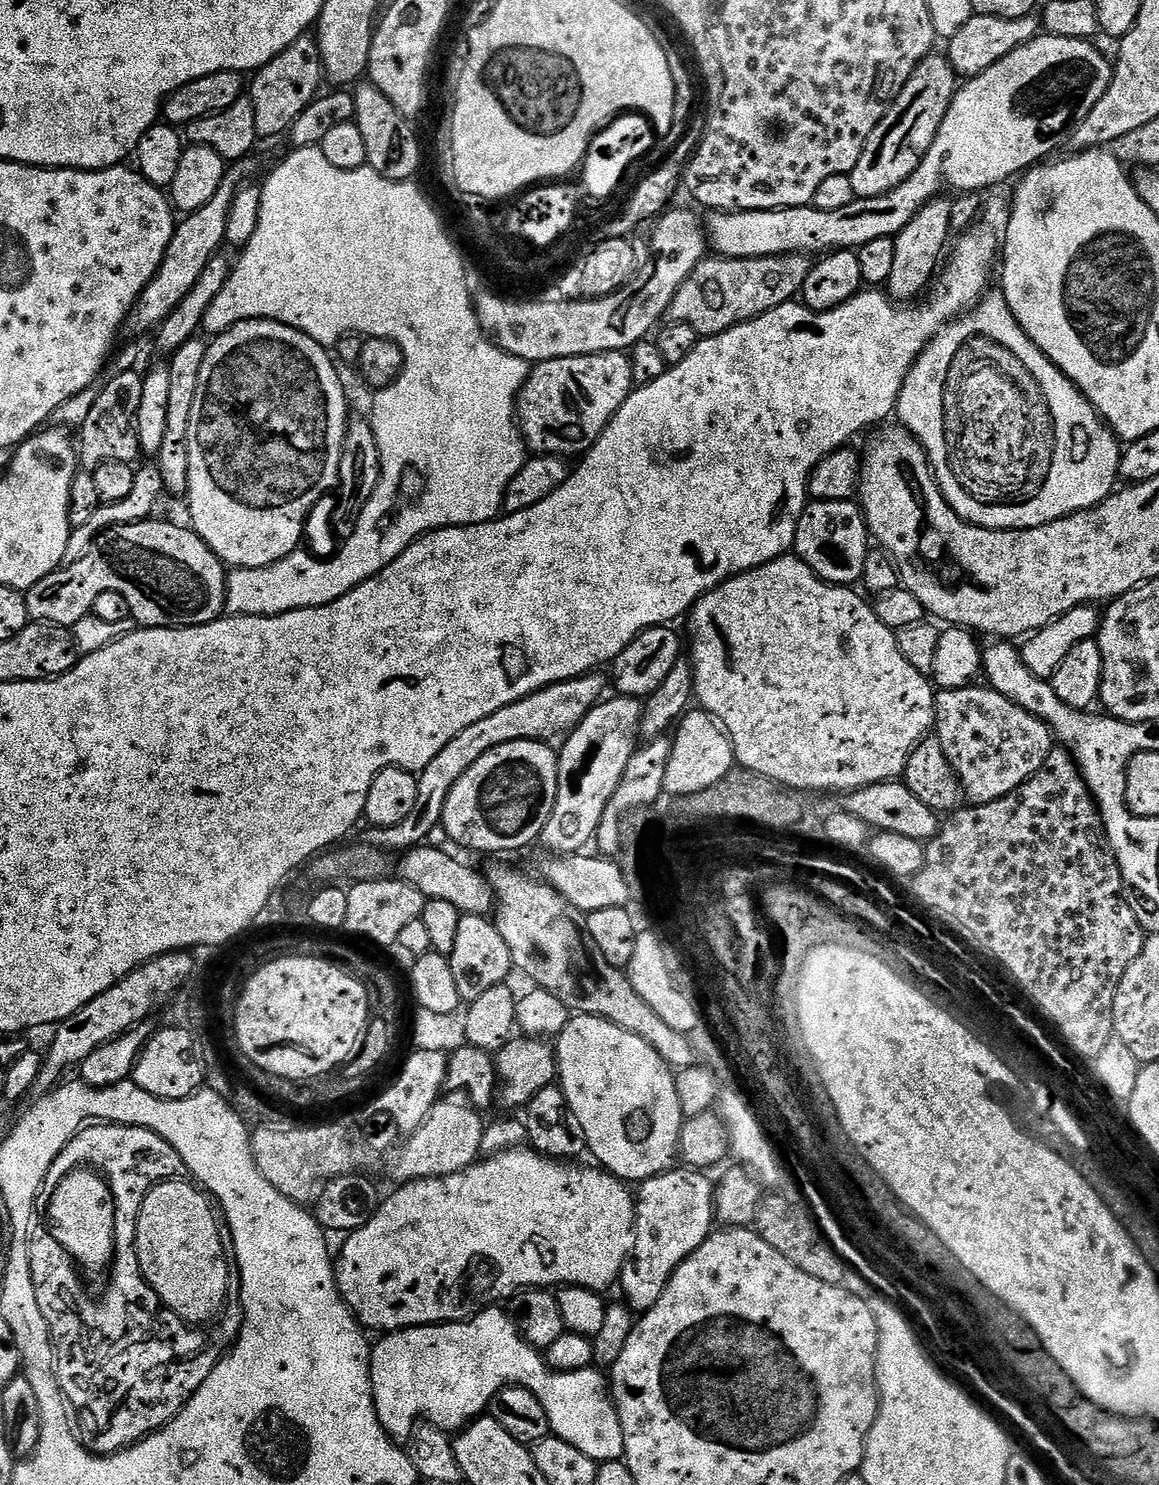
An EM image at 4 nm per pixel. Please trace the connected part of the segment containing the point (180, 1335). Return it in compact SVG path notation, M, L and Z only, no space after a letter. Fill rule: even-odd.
M101 1123L99 1125L99 1128L100 1128L100 1137L96 1137L94 1133L88 1132L89 1130L81 1130L73 1140L71 1140L70 1142L66 1142L66 1146L62 1150L62 1154L58 1154L58 1158L56 1159L55 1162L52 1163L52 1168L61 1168L63 1172L67 1173L69 1171L69 1168L70 1168L70 1162L68 1160L77 1160L77 1162L80 1163L77 1165L80 1165L80 1166L87 1165L84 1163L86 1163L87 1160L91 1158L92 1148L96 1148L97 1154L100 1155L101 1162L104 1164L108 1164L108 1172L106 1171L107 1179L109 1181L111 1181L111 1183L113 1185L128 1184L128 1188L120 1188L119 1189L117 1187L115 1189L115 1191L113 1191L113 1193L112 1193L112 1197L114 1198L114 1202L116 1203L116 1250L115 1250L115 1253L112 1257L112 1263L110 1265L110 1273L112 1272L112 1281L109 1282L108 1289L106 1289L104 1292L104 1297L100 1298L99 1300L95 1300L95 1298L92 1297L91 1294L88 1293L86 1289L84 1289L83 1282L80 1281L78 1277L76 1277L76 1272L78 1273L78 1265L77 1265L76 1261L73 1260L70 1253L68 1253L68 1251L66 1249L64 1249L64 1247L62 1247L62 1245L59 1244L59 1242L57 1242L57 1240L54 1240L54 1239L49 1239L47 1241L48 1244L38 1244L38 1242L30 1243L30 1274L34 1278L34 1294L38 1294L38 1306L42 1306L42 1314L46 1314L46 1324L49 1326L50 1332L51 1332L53 1349L56 1353L56 1370L55 1370L56 1381L58 1383L60 1383L60 1388L63 1389L63 1391L64 1391L64 1399L68 1401L69 1405L71 1405L71 1407L73 1409L75 1409L75 1411L76 1411L76 1408L78 1411L80 1411L80 1428L79 1428L79 1424L78 1424L78 1435L79 1435L84 1447L87 1448L89 1452L95 1452L97 1456L110 1456L110 1455L112 1455L113 1452L121 1452L123 1448L131 1448L132 1445L137 1444L137 1442L140 1440L143 1440L144 1437L149 1436L149 1434L151 1432L157 1432L159 1430L159 1428L164 1428L165 1426L168 1425L168 1423L170 1423L172 1421L172 1419L175 1418L175 1416L178 1415L178 1413L180 1413L182 1411L182 1409L186 1406L186 1402L190 1402L190 1398L198 1390L198 1386L202 1386L202 1382L206 1382L206 1378L210 1378L210 1370L214 1370L214 1366L218 1363L219 1360L221 1360L221 1358L223 1358L223 1356L226 1355L226 1350L231 1348L232 1345L236 1343L237 1338L240 1336L240 1324L242 1321L244 1321L244 1307L242 1306L242 1302L238 1298L233 1299L231 1301L231 1303L229 1303L227 1305L227 1307L225 1307L222 1315L219 1317L218 1323L215 1325L215 1327L213 1327L211 1329L211 1331L213 1330L212 1336L211 1336L211 1334L208 1333L208 1330L205 1330L203 1327L189 1326L189 1325L185 1324L184 1320L182 1318L178 1318L177 1316L175 1316L175 1314L173 1312L171 1312L169 1310L169 1308L166 1308L164 1306L163 1302L161 1302L160 1299L158 1298L158 1294L154 1294L154 1290L152 1289L152 1287L150 1285L147 1284L146 1286L142 1286L142 1284L140 1284L140 1278L138 1278L138 1269L140 1269L140 1263L138 1262L138 1254L136 1253L136 1235L138 1234L138 1212L139 1212L140 1198L147 1196L150 1189L153 1186L161 1184L164 1180L183 1180L183 1179L185 1179L185 1177L187 1177L189 1175L189 1170L188 1170L188 1167L186 1166L186 1162L182 1162L182 1154L178 1154L178 1150L174 1150L174 1146L170 1146L170 1142L166 1142L166 1138L162 1138L154 1130L146 1130L145 1128L138 1128L136 1126L126 1126L125 1124L105 1124L105 1123ZM130 1298L132 1298L132 1312L130 1312L130 1314L126 1314L126 1316L130 1316L130 1322L126 1322L126 1326L118 1326L118 1324L114 1324L114 1326L110 1326L110 1324L108 1324L108 1326L106 1326L106 1324L102 1324L102 1330L96 1330L96 1328L94 1328L94 1326L96 1326L96 1318L100 1318L100 1316L102 1316L102 1318L104 1318L104 1316L108 1316L108 1314L106 1314L106 1308L108 1308L108 1310L112 1310L112 1308L116 1308L116 1306L118 1306L118 1308L124 1308L124 1306L126 1306L126 1304L124 1304L124 1302L128 1302L128 1300L130 1300Z

